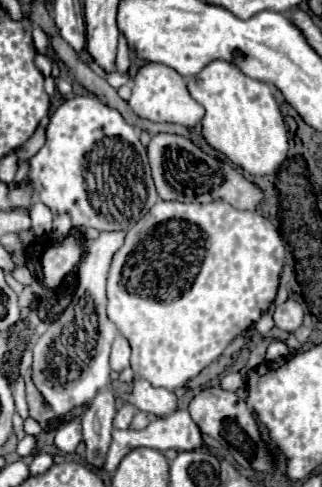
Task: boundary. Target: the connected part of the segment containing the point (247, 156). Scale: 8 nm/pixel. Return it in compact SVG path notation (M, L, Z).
M210 61L200 73L188 77L190 95L206 109L202 129L206 141L250 175L268 175L282 165L288 153L288 131L272 87L246 77L228 61Z

